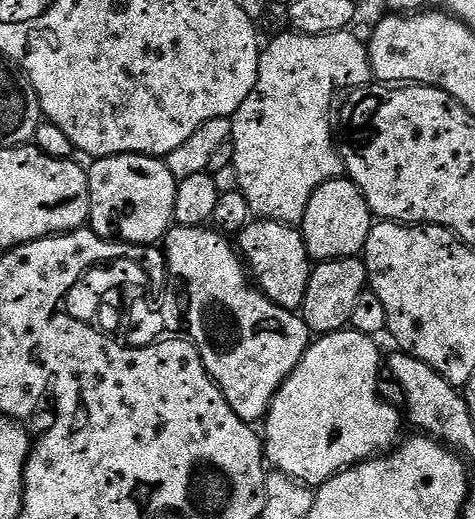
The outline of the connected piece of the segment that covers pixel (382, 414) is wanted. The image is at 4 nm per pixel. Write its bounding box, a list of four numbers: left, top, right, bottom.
[263,328,403,488]

